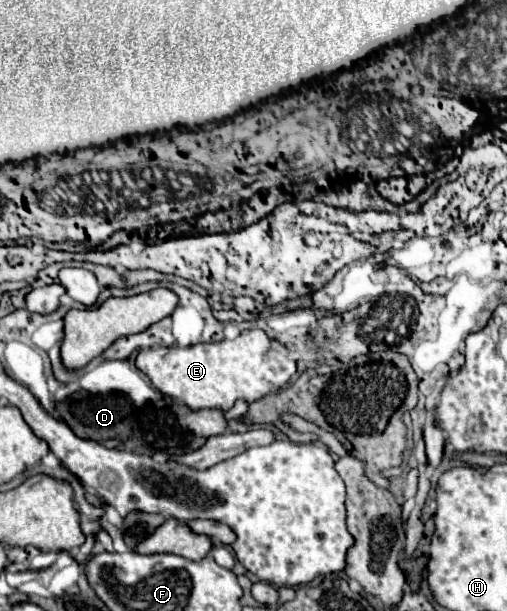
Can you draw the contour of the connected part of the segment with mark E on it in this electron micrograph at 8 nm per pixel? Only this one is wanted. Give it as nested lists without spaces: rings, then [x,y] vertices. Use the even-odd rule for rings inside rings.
[[[250,329],[238,335],[236,339],[224,339],[216,343],[198,343],[190,347],[152,347],[152,349],[142,349],[136,357],[136,367],[148,375],[152,385],[168,395],[174,397],[182,403],[186,403],[190,409],[222,409],[228,411],[238,399],[246,401],[256,401],[268,393],[278,391],[288,379],[296,373],[296,361],[288,357],[286,345],[278,343],[276,339],[270,339],[262,329]]]

